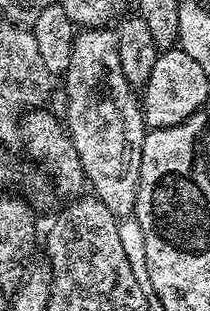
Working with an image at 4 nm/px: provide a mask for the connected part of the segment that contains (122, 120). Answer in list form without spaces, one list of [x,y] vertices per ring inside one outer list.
[[[113,27],[87,28],[79,31],[74,37],[72,46],[72,62],[64,74],[66,80],[66,116],[65,123],[72,142],[76,146],[76,154],[80,154],[80,166],[84,166],[86,183],[112,214],[119,218],[133,217],[136,206],[136,194],[140,182],[140,158],[144,150],[144,138],[148,131],[146,119],[142,117],[142,105],[135,85],[124,78],[124,70],[120,66],[120,50],[118,49],[118,33]]]

